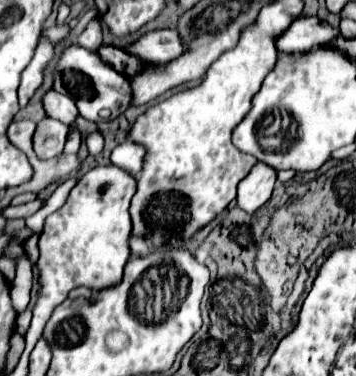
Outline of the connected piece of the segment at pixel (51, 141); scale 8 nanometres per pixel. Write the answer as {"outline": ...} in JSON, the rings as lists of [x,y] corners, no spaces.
{"outline":[[[45,117],[37,123],[37,131],[33,135],[33,149],[39,159],[51,159],[57,157],[63,151],[63,145],[67,141],[67,125],[61,125],[59,121],[53,121]]]}

